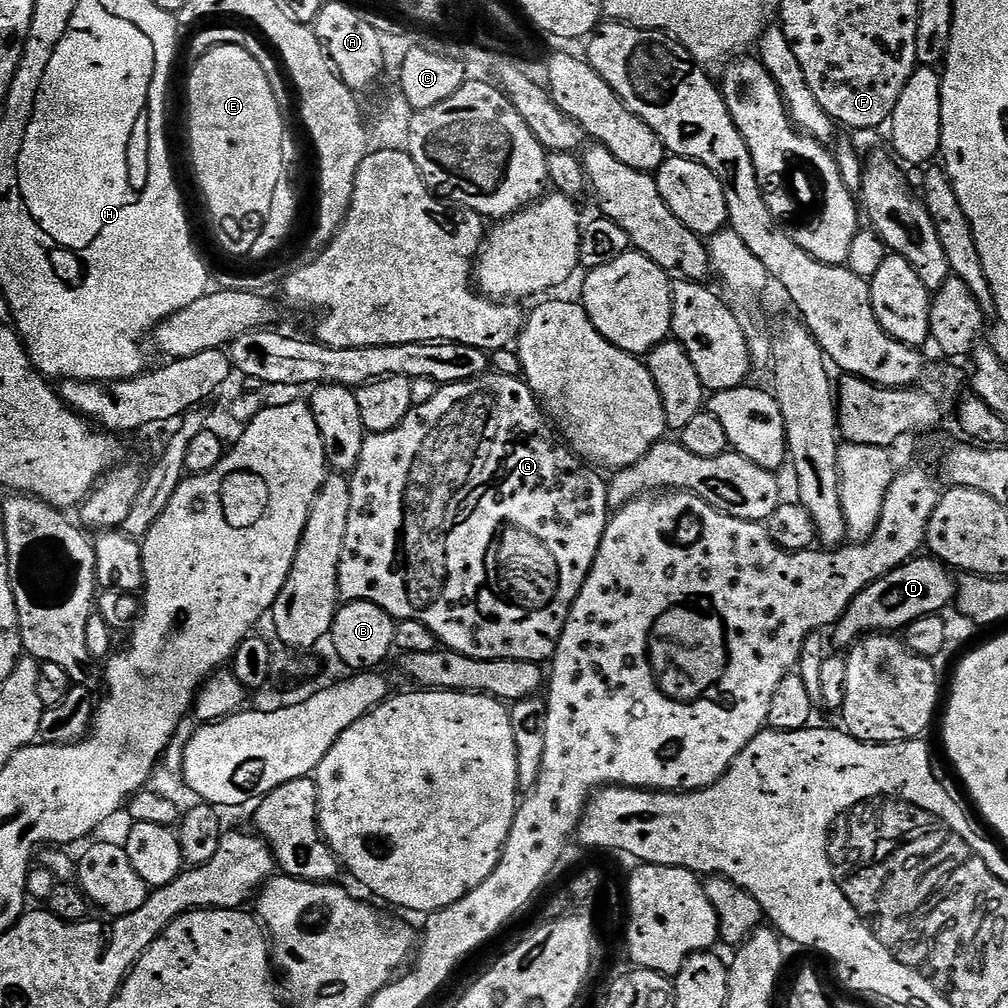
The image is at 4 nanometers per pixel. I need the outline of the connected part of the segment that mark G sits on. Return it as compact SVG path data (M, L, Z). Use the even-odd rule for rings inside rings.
M492 370L476 380L437 387L434 398L413 406L394 430L365 435L358 466L350 474L350 522L346 522L346 542L342 542L338 586L345 601L370 602L389 612L397 622L422 622L449 652L483 660L514 658L548 662L556 653L574 598L578 598L594 566L598 546L602 546L610 519L609 481L603 480L595 467L581 460L557 435L536 395L516 376L503 376Z

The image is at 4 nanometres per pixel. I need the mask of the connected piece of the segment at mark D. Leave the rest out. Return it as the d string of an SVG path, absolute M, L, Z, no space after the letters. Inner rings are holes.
M935 558L920 559L907 560L893 572L887 572L885 576L866 586L866 590L852 599L850 606L841 614L830 632L838 647L847 649L869 634L899 633L907 629L908 625L918 622L918 618L943 613L943 608L955 601L957 581L953 573Z

